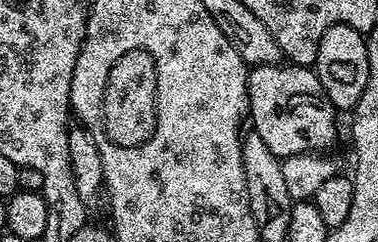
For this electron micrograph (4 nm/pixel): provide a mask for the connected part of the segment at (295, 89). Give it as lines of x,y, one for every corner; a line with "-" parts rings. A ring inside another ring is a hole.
268,63
249,71
248,118
253,118
252,130
263,137
267,149
286,159
299,153
321,153
326,150
329,135
337,131
339,111
325,95
316,70
296,65

